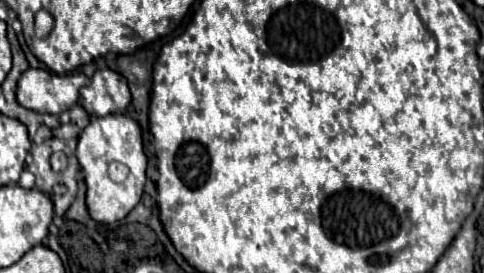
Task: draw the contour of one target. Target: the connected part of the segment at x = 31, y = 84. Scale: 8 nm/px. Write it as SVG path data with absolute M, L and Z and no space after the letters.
M28 68L20 76L16 100L20 106L40 114L62 114L76 104L82 86L88 86L88 78L82 72L54 74L42 68Z

